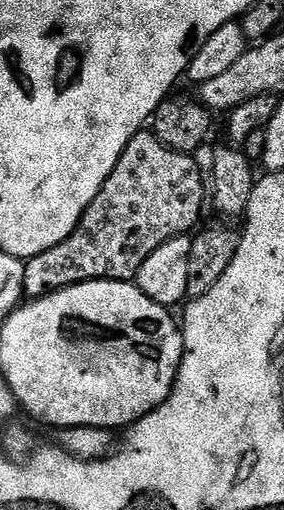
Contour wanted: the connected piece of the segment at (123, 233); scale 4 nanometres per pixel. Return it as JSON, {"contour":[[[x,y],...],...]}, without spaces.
{"contour":[[[143,130],[136,133],[132,142],[128,142],[114,172],[104,182],[100,194],[82,216],[77,230],[64,238],[64,242],[52,246],[52,250],[44,250],[29,257],[26,263],[27,274],[24,277],[25,295],[37,298],[73,284],[106,277],[111,280],[130,280],[137,277],[140,266],[144,266],[144,262],[148,262],[148,256],[154,250],[160,250],[164,242],[174,236],[187,235],[191,231],[189,228],[197,229],[202,207],[208,204],[208,180],[207,177],[206,180],[202,177],[202,168],[194,159],[191,153],[170,148],[153,131]]]}

